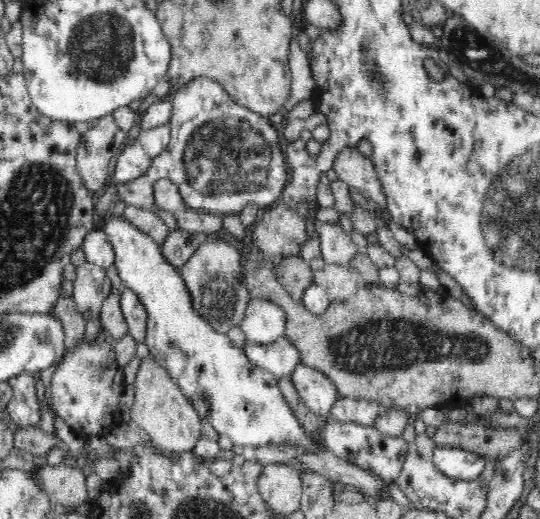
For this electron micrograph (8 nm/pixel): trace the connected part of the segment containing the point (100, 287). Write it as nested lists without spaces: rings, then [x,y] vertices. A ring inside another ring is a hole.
[[[84,263],[77,268],[73,292],[74,303],[84,321],[101,317],[105,296],[110,292],[110,282],[105,269]]]

